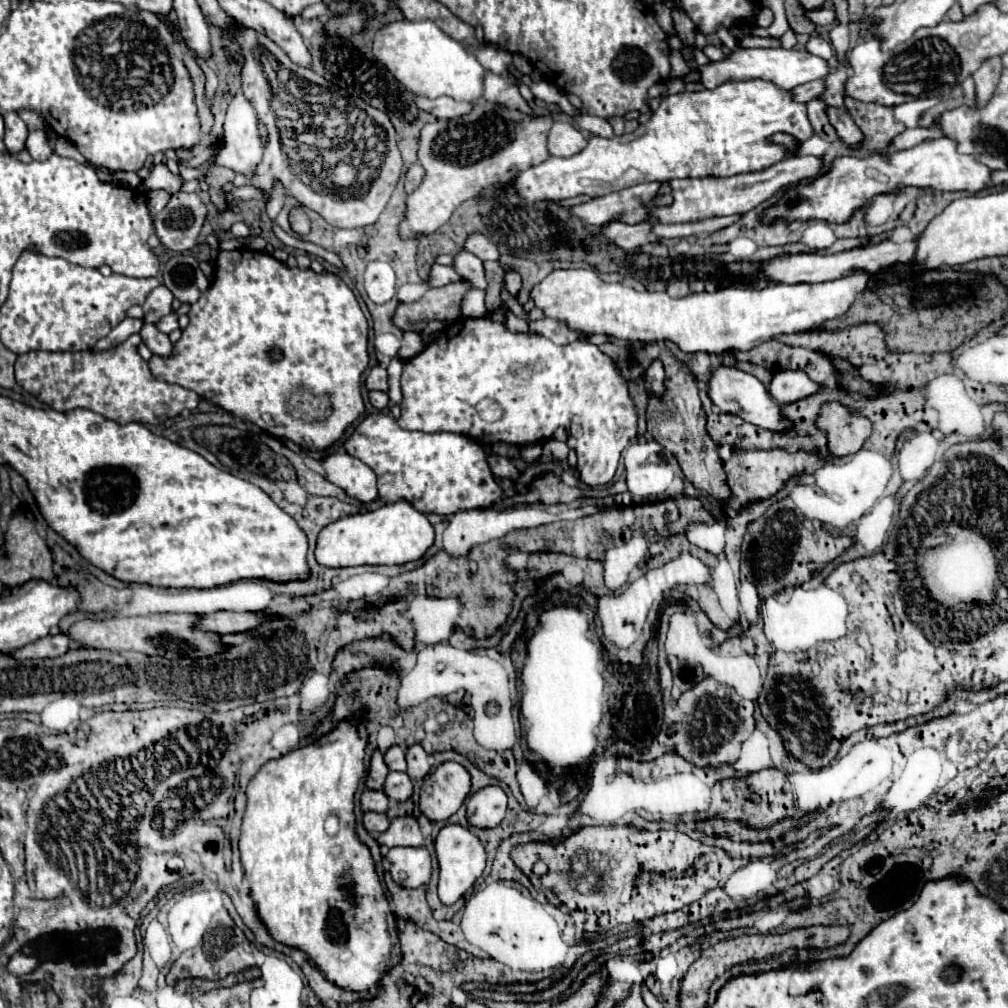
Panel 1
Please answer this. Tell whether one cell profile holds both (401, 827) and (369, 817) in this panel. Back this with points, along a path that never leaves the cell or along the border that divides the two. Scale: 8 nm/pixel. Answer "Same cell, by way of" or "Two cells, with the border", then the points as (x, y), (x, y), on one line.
Two cells, with the border (376, 838), (380, 834), (382, 834), (382, 832), (386, 832), (386, 830), (390, 828), (391, 819)

